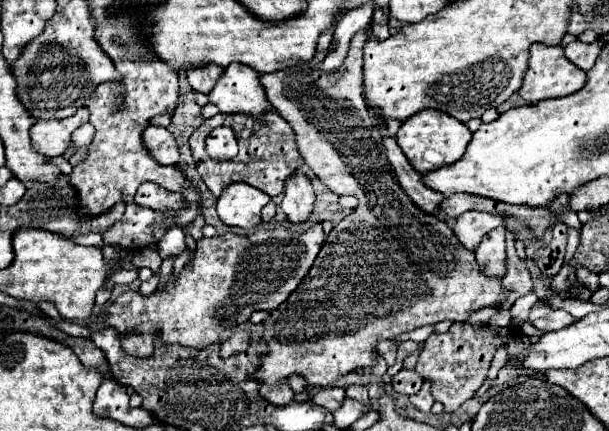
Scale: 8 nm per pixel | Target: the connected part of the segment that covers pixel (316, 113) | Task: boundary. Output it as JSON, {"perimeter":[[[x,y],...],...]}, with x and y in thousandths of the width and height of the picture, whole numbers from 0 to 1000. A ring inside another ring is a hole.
{"perimeter":[[[596,67],[596,77],[596,86],[586,86],[583,77],[563,151],[550,169],[530,169],[521,155],[471,155],[429,174],[429,197],[435,202],[445,244],[481,295],[494,364],[514,401],[550,448],[603,462],[593,462],[589,480],[544,531],[511,629],[498,643],[478,689],[432,749],[432,787],[442,800],[442,819],[419,865],[425,889],[461,893],[471,889],[478,865],[491,865],[504,893],[537,898],[589,852],[603,856],[616,847],[616,833],[622,828],[616,805],[632,777],[635,787],[645,787],[665,768],[714,754],[731,740],[757,749],[770,726],[806,712],[836,684],[826,675],[823,652],[803,647],[787,629],[780,587],[750,564],[750,550],[734,517],[718,499],[688,490],[645,420],[635,360],[629,355],[629,318],[596,230],[596,104],[603,95],[603,67]]]}

